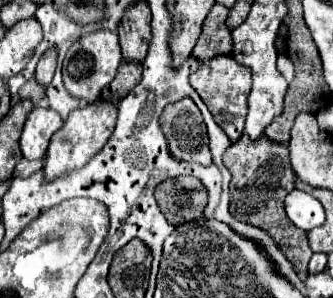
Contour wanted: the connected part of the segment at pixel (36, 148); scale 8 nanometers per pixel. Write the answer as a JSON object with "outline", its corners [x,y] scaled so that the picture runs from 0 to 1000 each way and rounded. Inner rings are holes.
{"outline":[[[99,362],[75,403],[63,456],[63,510],[81,537],[135,523],[153,456],[189,423],[183,389],[159,362]]]}

